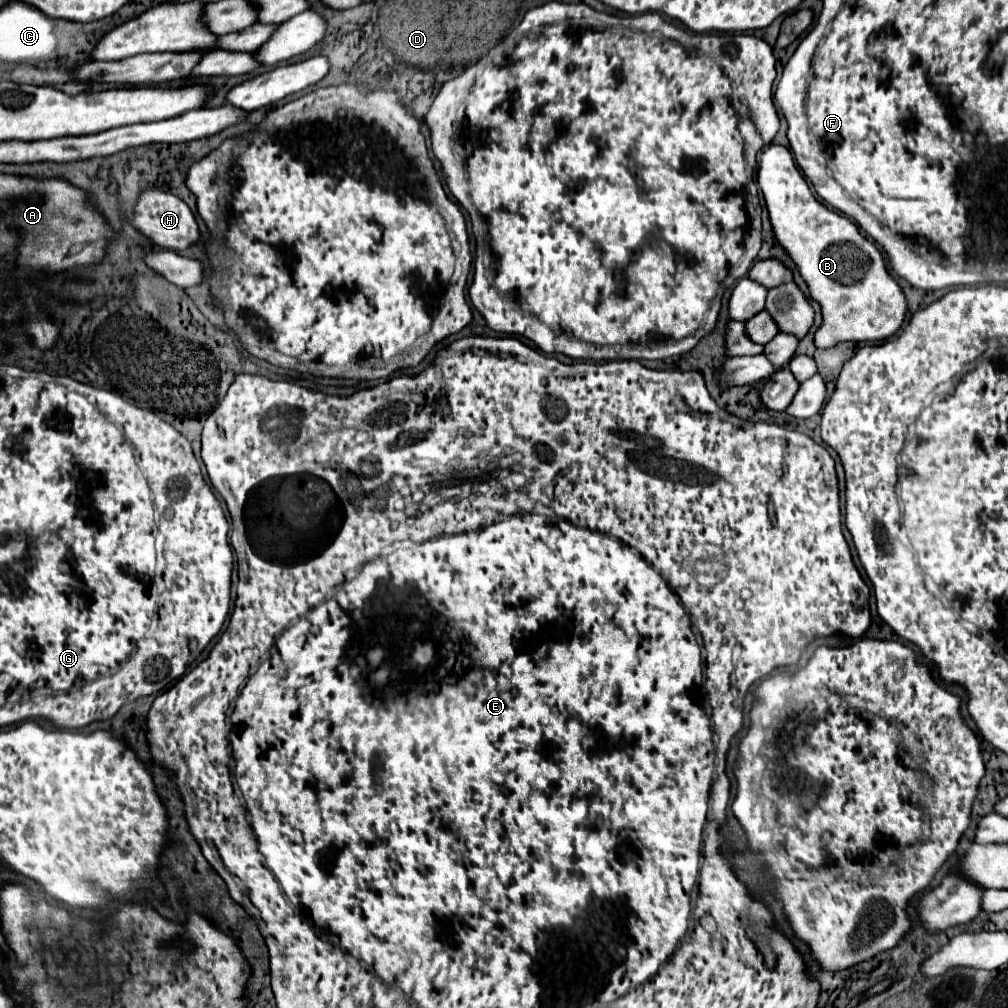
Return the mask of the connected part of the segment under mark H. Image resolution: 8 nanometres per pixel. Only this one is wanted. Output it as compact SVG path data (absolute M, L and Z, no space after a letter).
M159 190L141 192L141 196L135 204L133 226L139 232L143 232L147 238L151 238L153 244L157 244L161 248L169 248L169 250L185 250L185 248L193 246L195 242L199 242L199 238L201 238L201 230L195 222L195 216L189 210L189 206L181 198L167 194L167 192L159 192Z

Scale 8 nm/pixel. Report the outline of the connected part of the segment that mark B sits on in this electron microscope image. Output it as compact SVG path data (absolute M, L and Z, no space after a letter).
M765 146L757 182L779 244L799 266L813 300L821 304L823 326L815 334L815 346L829 348L831 344L847 340L879 342L897 334L905 322L907 298L897 280L889 274L881 250L861 236L855 222L813 198L787 146Z

